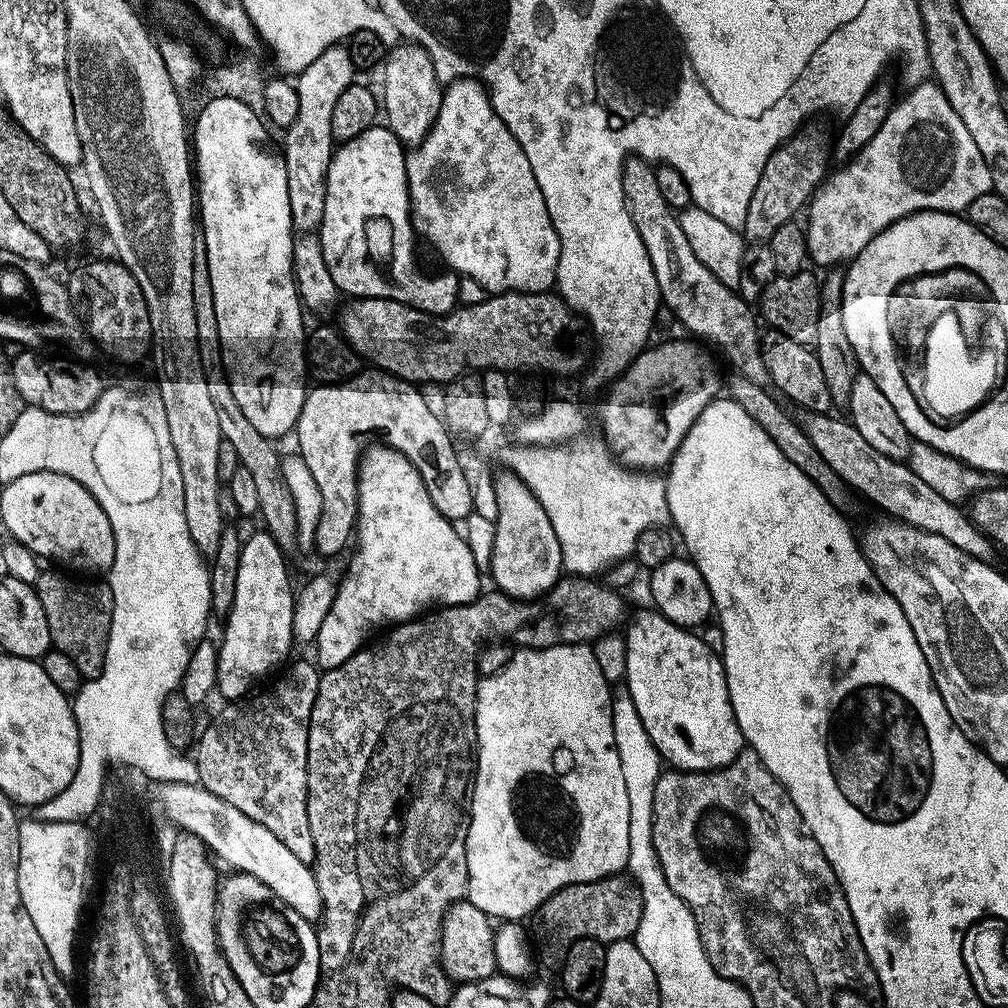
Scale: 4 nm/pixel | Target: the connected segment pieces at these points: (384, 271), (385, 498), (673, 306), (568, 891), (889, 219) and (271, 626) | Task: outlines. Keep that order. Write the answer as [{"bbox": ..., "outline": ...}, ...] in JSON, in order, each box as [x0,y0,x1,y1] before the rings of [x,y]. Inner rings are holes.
[{"bbox":[318,126,461,314],"outline":[[[387,126],[370,127],[362,134],[358,134],[358,138],[350,138],[349,140],[343,141],[333,151],[332,161],[328,167],[328,181],[326,182],[326,210],[324,211],[324,217],[318,229],[322,254],[326,258],[326,266],[330,270],[330,278],[334,278],[336,287],[341,293],[349,292],[347,294],[349,297],[363,298],[365,296],[381,296],[387,300],[397,300],[403,304],[408,304],[411,308],[417,308],[423,312],[443,314],[457,307],[457,296],[459,294],[461,277],[451,270],[436,272],[431,276],[430,273],[423,272],[416,265],[416,240],[418,241],[418,236],[412,227],[412,204],[408,201],[408,183],[406,182],[406,166],[404,165],[405,155],[405,145],[401,144],[400,139]]]},{"bbox":[314,443,482,670],"outline":[[[373,443],[364,449],[354,479],[356,553],[348,564],[348,573],[345,574],[344,581],[341,579],[336,585],[336,597],[330,610],[326,610],[326,618],[322,618],[322,626],[318,626],[318,634],[314,641],[315,663],[324,670],[342,666],[346,658],[365,647],[369,639],[367,636],[379,624],[392,626],[397,622],[419,617],[425,610],[432,610],[437,606],[465,604],[475,600],[482,592],[482,573],[475,564],[470,546],[459,531],[456,533],[457,525],[445,518],[438,506],[434,506],[434,502],[430,502],[426,482],[422,482],[410,458],[406,458],[398,450],[389,448],[387,443]]]},{"bbox":[620,159,768,384],"outline":[[[625,159],[620,178],[624,181],[628,213],[642,238],[642,246],[646,246],[654,278],[658,278],[663,307],[669,308],[693,332],[689,332],[693,337],[707,342],[713,349],[720,348],[721,354],[736,367],[733,369],[739,375],[764,384],[768,380],[768,371],[760,353],[761,333],[756,332],[757,317],[754,312],[752,317],[749,301],[743,300],[739,291],[725,286],[716,275],[706,270],[706,266],[702,266],[702,262],[698,262],[699,255],[690,250],[691,240],[682,234],[679,215],[658,190],[656,173],[649,161]]]},{"bbox":[530,874,642,974],"outline":[[[617,874],[615,876],[603,876],[601,880],[591,880],[581,884],[571,884],[546,898],[542,906],[537,908],[531,917],[530,936],[534,941],[534,952],[552,974],[559,973],[560,967],[566,962],[566,950],[574,946],[582,938],[594,938],[601,940],[605,946],[618,942],[619,940],[632,940],[638,930],[638,922],[642,918],[642,894],[636,881],[628,874]]]},{"bbox":[806,82,992,270],"outline":[[[921,82],[908,91],[912,92],[906,93],[901,100],[899,97],[899,99],[891,105],[888,117],[882,126],[879,127],[874,138],[872,138],[870,142],[866,142],[860,152],[851,160],[847,161],[843,166],[837,167],[837,172],[834,173],[835,171],[833,171],[831,175],[821,183],[820,187],[812,193],[811,201],[806,208],[806,216],[808,212],[806,235],[808,237],[808,258],[813,265],[815,263],[821,264],[821,269],[828,270],[833,266],[840,266],[840,263],[843,265],[845,262],[851,262],[874,237],[882,230],[886,230],[890,227],[895,220],[901,220],[915,212],[955,212],[960,214],[967,210],[970,206],[970,202],[974,202],[974,198],[978,198],[981,194],[992,191],[990,170],[986,166],[986,162],[982,162],[982,153],[979,152],[978,146],[974,143],[974,138],[970,138],[970,130],[966,130],[966,126],[962,126],[962,118],[958,118],[958,114],[954,114],[954,106],[950,106],[950,102],[946,98],[946,94],[941,90],[939,84],[935,82]]]},{"bbox":[216,530,294,701],"outline":[[[259,530],[242,543],[242,554],[238,562],[238,587],[234,589],[234,602],[223,621],[224,637],[218,640],[218,674],[216,675],[216,692],[224,695],[225,701],[243,700],[264,680],[284,659],[288,651],[294,648],[292,639],[292,622],[294,618],[294,584],[288,577],[286,553],[274,542],[267,530]]]}]

